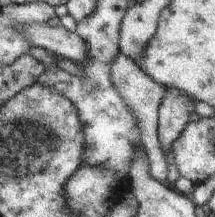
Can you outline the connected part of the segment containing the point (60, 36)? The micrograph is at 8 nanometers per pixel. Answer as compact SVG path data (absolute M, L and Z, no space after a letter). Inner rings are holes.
M25 23L26 36L35 47L41 47L50 55L73 63L83 63L89 48L79 34L66 30L62 25L51 27L46 23Z

